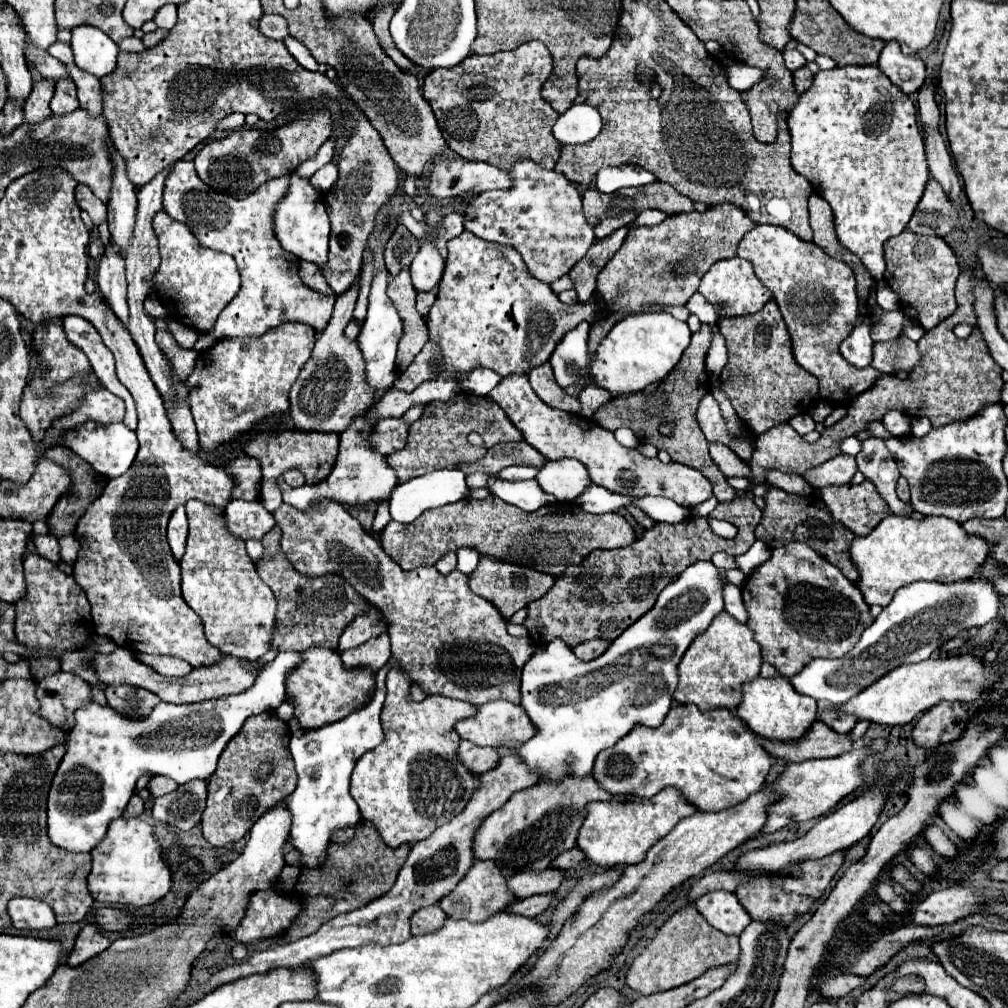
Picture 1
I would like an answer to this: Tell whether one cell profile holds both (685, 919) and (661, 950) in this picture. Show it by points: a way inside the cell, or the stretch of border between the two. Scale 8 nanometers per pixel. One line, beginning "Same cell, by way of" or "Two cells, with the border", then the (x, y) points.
Same cell, by way of (674, 939)

